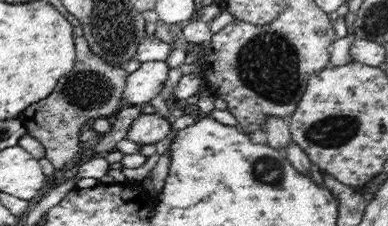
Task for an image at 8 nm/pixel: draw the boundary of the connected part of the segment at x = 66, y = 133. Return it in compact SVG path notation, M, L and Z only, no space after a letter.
M78 31L75 33L74 47L74 68L58 81L49 97L28 106L18 116L27 134L44 146L44 156L52 163L56 175L61 175L71 166L71 160L83 145L79 141L81 133L94 118L107 118L122 110L123 90L127 83L128 74L124 68L114 67L92 53L86 39Z

